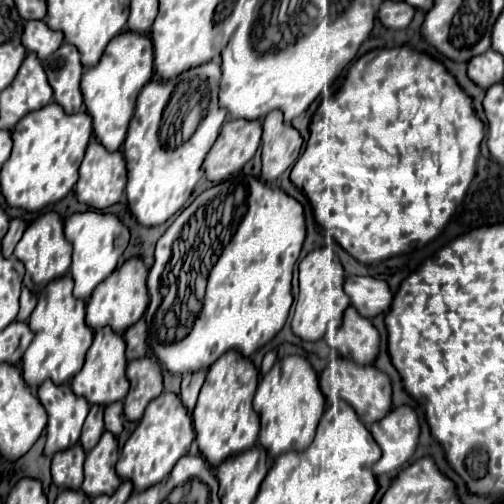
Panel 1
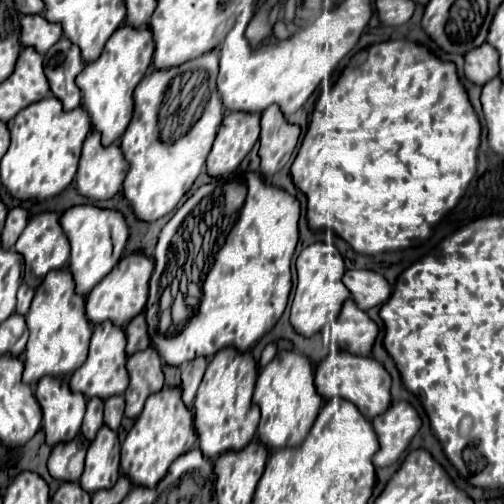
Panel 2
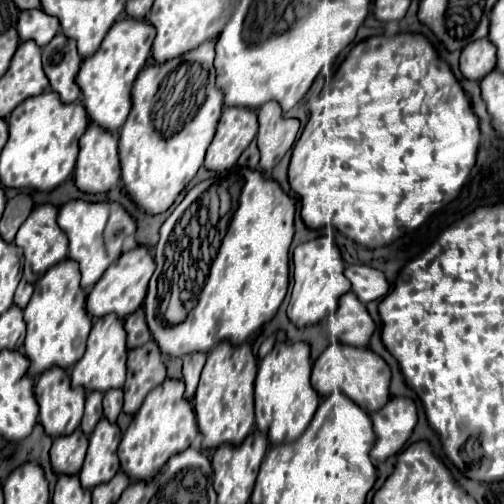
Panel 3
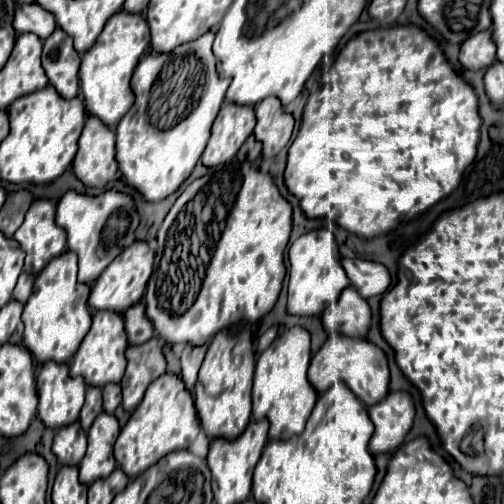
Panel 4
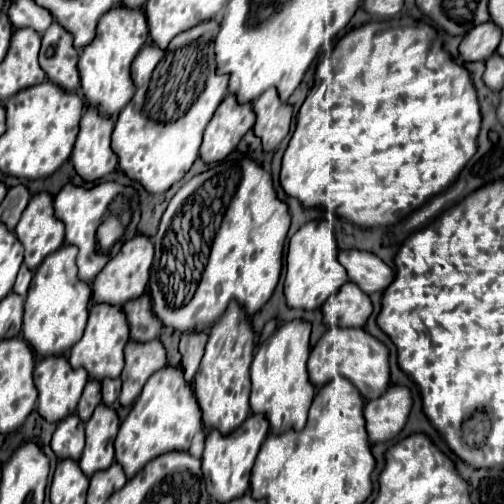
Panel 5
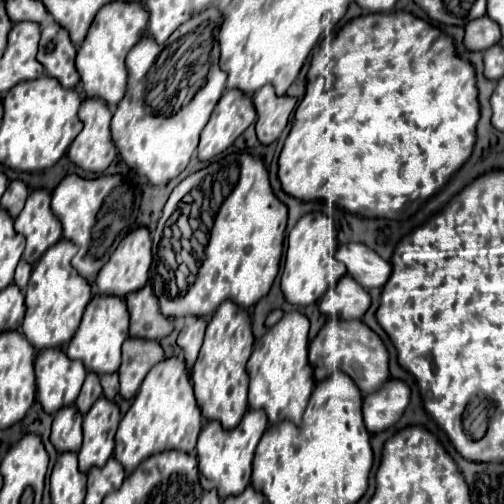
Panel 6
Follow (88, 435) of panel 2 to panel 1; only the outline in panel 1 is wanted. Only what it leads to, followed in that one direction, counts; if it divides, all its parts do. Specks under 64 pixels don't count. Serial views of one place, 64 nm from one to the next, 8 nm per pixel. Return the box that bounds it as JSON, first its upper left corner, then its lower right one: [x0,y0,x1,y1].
[80,404,104,452]

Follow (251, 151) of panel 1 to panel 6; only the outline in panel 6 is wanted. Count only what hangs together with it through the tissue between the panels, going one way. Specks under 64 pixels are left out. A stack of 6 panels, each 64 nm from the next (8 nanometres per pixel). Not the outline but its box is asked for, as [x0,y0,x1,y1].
[198,90,256,162]

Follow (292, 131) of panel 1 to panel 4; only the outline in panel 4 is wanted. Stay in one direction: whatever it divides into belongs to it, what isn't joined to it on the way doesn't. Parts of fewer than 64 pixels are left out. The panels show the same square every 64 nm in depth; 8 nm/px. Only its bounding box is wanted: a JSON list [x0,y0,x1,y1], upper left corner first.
[254,96,294,160]

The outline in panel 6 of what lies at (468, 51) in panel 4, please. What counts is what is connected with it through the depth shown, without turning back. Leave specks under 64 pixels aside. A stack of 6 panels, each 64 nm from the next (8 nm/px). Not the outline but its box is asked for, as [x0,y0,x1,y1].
[464,16,500,52]

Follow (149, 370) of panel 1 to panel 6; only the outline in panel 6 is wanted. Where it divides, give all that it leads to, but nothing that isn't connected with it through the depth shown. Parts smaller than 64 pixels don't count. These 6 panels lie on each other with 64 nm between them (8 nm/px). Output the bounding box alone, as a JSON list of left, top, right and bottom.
[120,338,164,400]

